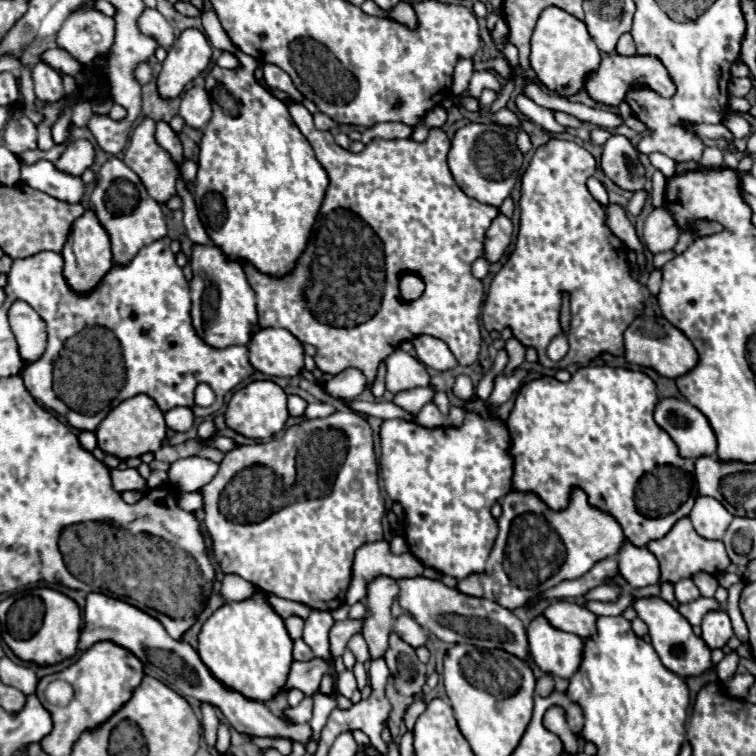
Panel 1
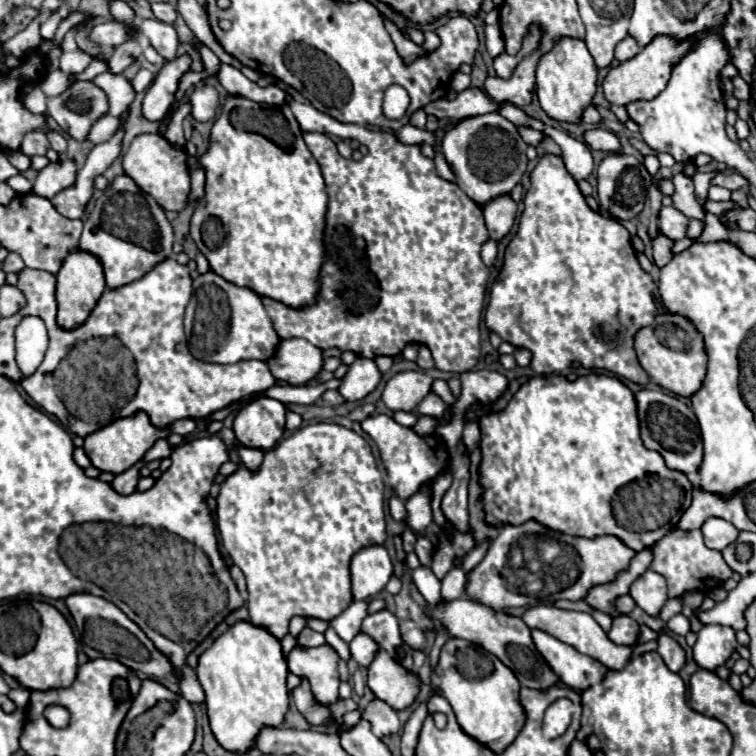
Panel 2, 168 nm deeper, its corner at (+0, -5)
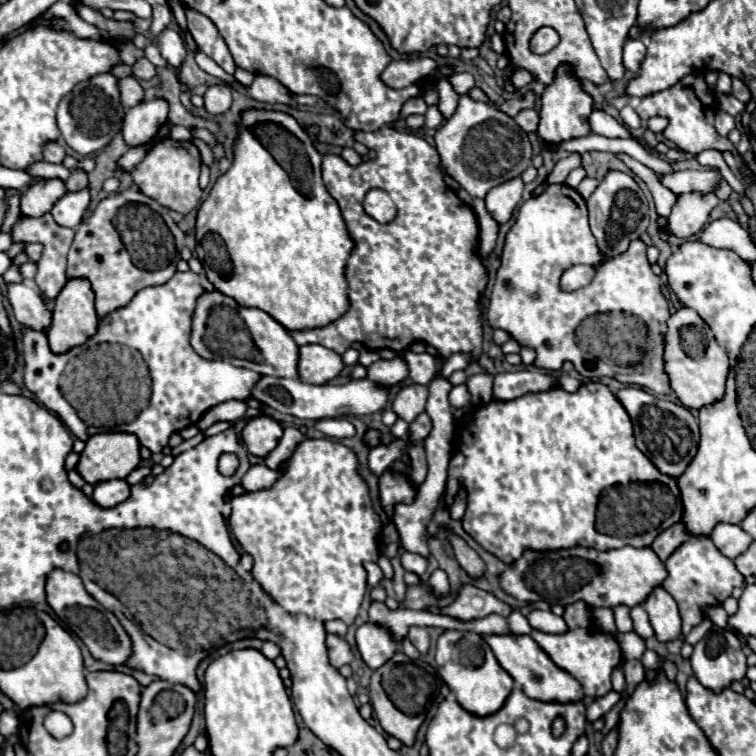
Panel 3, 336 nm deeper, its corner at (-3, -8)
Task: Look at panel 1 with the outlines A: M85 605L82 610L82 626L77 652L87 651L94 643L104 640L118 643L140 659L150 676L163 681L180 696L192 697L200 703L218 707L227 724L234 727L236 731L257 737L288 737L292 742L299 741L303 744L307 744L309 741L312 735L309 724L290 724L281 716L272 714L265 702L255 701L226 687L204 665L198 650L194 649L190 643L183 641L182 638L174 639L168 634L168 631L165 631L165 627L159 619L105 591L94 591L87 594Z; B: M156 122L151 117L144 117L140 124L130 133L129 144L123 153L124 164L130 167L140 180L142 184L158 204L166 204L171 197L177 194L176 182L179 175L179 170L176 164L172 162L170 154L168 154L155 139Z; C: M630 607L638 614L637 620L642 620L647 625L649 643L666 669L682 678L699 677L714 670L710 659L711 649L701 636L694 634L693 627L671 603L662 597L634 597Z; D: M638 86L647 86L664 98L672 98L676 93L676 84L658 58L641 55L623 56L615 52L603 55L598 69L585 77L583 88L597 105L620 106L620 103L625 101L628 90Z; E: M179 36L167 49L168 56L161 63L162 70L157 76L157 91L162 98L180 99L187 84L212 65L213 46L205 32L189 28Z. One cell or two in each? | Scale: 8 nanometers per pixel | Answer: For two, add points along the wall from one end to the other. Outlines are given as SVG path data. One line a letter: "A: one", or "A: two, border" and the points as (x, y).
A: one
B: one
C: one
D: one
E: one

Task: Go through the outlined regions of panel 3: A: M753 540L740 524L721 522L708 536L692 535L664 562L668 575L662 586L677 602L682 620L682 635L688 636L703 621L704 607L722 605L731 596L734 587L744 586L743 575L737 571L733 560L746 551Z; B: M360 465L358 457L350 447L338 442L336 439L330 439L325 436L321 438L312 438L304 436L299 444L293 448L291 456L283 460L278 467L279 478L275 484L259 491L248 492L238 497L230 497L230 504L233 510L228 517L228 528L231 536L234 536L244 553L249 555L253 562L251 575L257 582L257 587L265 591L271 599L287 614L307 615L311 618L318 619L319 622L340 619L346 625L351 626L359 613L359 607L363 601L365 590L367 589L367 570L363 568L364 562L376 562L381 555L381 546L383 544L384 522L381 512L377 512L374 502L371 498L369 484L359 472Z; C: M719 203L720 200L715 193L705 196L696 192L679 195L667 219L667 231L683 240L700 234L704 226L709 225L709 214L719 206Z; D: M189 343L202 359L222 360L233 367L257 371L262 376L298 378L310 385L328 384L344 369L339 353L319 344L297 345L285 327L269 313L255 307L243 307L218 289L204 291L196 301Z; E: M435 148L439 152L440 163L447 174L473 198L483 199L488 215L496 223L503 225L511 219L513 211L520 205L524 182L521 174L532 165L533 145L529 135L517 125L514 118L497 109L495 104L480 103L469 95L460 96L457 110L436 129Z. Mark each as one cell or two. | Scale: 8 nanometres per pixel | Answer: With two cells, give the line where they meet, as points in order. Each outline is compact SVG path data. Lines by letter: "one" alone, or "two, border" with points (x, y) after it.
A: two, border (708, 535), (712, 544), (732, 560)
B: one
C: one
D: two, border (300, 346), (295, 366), (297, 377)
E: two, border (520, 178), (511, 178), (495, 186), (485, 196), (485, 199)

